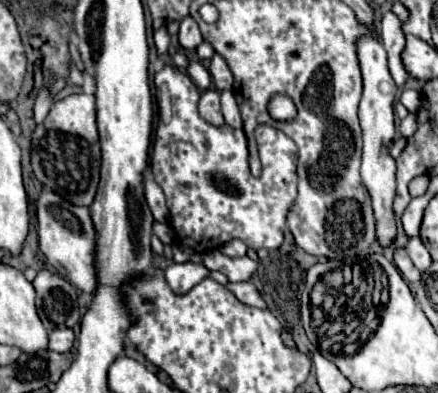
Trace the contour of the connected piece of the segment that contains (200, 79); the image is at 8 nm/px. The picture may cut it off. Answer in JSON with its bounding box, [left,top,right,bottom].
[187,60,211,90]

